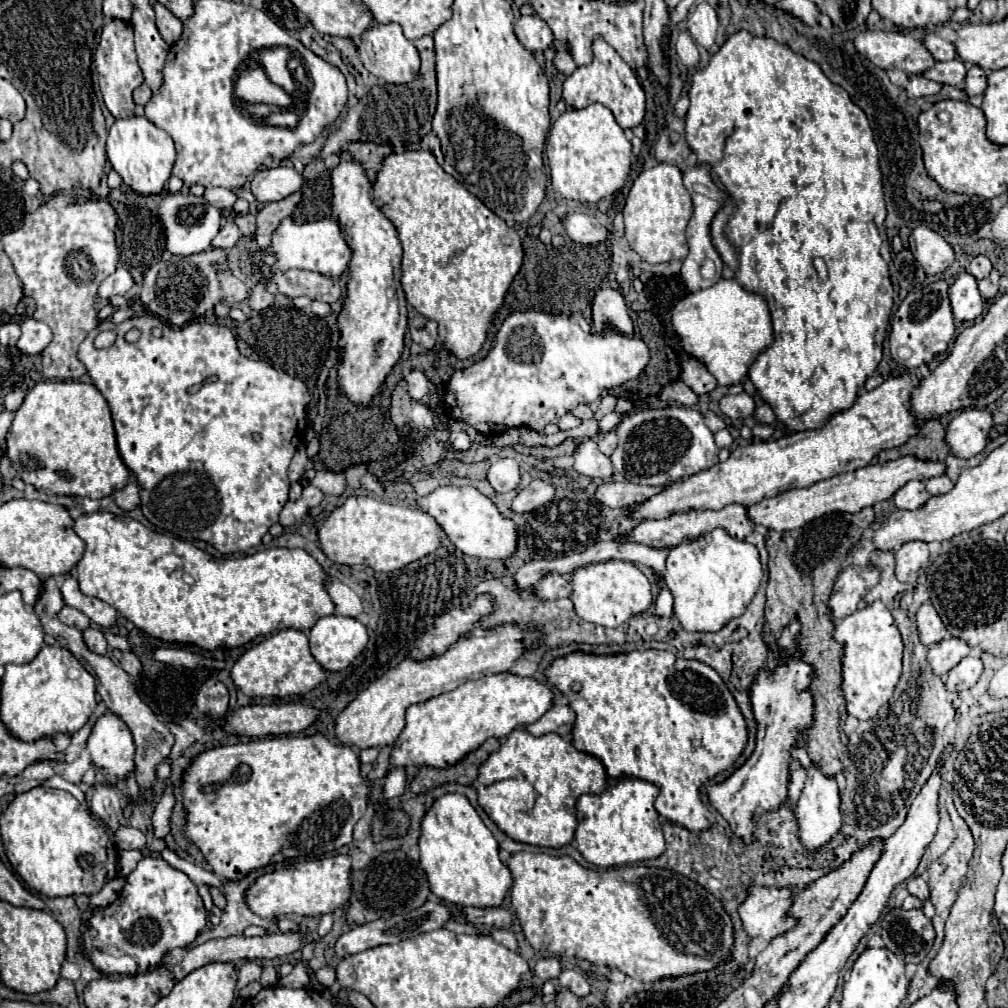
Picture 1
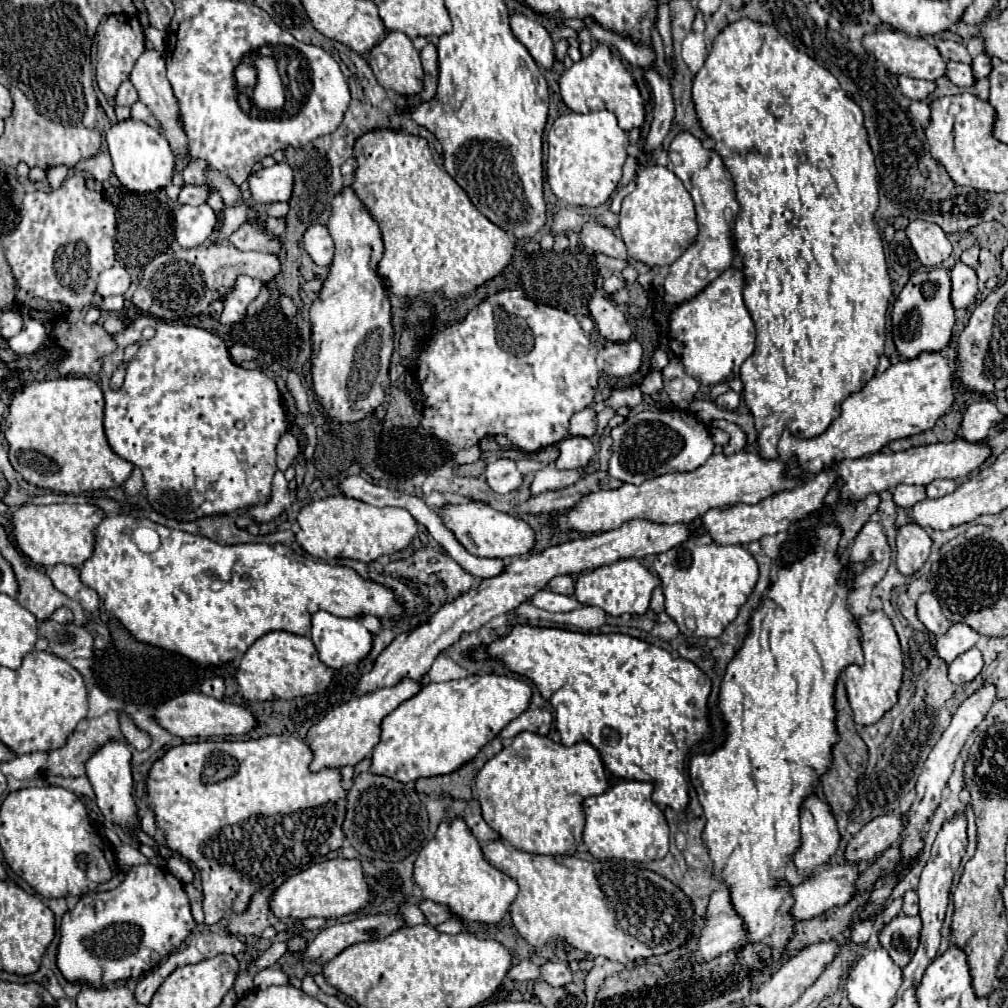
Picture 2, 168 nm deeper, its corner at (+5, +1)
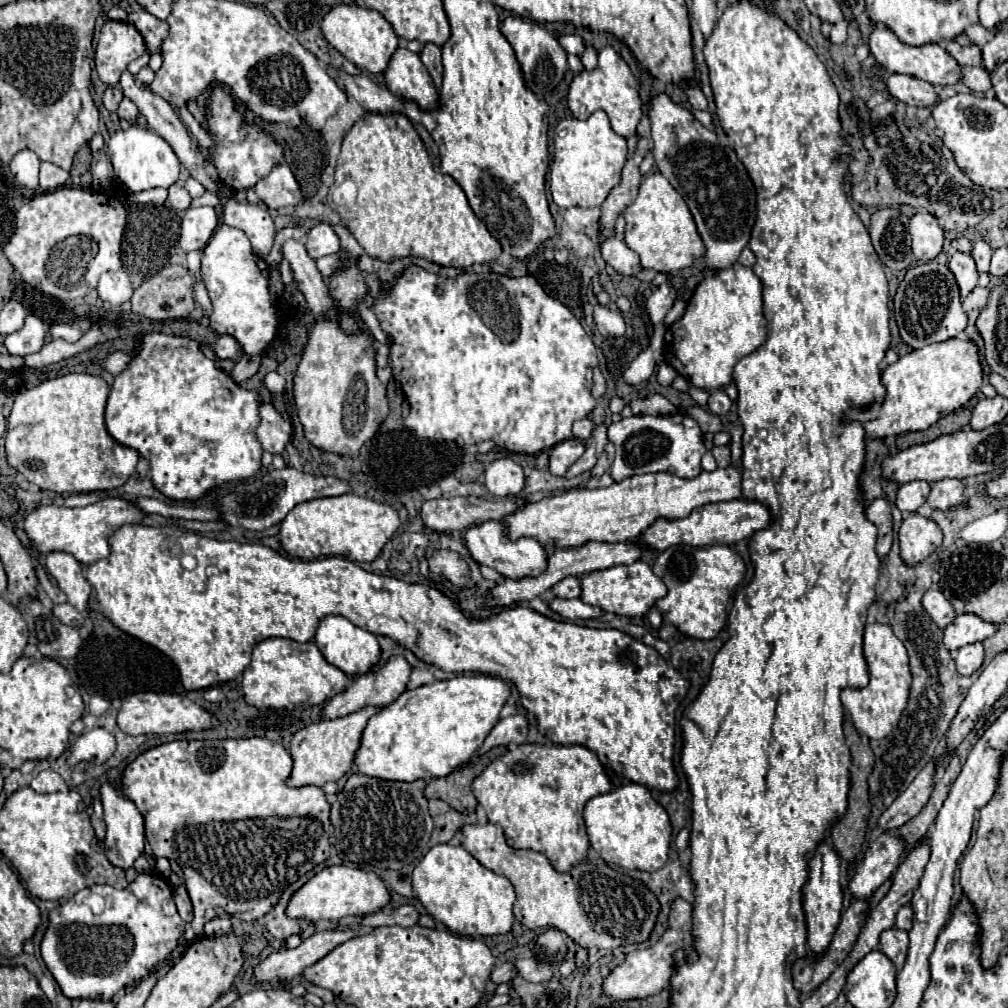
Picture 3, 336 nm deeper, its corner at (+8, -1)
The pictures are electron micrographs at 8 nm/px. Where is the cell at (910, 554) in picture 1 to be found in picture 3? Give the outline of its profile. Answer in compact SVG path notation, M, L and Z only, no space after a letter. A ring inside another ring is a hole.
M912 513L902 521L898 539L900 539L902 561L908 567L914 567L920 561L924 561L936 547L940 547L942 531L932 519Z

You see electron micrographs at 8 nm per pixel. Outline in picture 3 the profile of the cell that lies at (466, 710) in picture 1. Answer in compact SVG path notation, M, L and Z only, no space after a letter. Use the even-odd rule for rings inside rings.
M460 675L446 681L434 681L430 685L422 685L412 691L404 691L394 703L382 707L382 711L368 721L362 733L362 743L356 753L354 765L362 775L388 781L416 781L416 779L430 781L436 777L446 777L464 763L468 763L474 753L478 753L492 727L500 721L500 711L506 705L508 697L510 697L510 685L490 675L472 675L472 677Z

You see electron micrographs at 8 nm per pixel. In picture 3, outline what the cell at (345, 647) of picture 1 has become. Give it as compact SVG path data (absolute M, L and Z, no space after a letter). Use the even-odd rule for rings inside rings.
M326 615L318 623L318 629L316 629L316 635L314 635L314 643L320 649L320 653L324 655L324 659L330 665L334 665L340 671L344 671L346 675L366 673L380 659L380 645L376 641L376 635L366 631L366 629L360 629L360 627L352 625L346 617L340 617L340 615Z

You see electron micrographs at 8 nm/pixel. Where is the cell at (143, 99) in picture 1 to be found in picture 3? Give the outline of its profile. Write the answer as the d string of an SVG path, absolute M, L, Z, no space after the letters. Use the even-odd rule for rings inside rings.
M116 85L116 87L108 87L106 91L104 91L104 107L110 111L110 113L114 113L116 109L118 109L118 105L120 105L120 101L122 101L122 97L124 97L124 93L122 93L122 89Z

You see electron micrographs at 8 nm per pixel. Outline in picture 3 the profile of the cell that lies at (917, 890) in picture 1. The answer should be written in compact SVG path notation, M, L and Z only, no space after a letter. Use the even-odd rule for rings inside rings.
M904 905L904 907L898 911L898 915L896 915L896 927L908 931L908 929L912 927L912 917L914 917L912 907L910 907L910 905Z

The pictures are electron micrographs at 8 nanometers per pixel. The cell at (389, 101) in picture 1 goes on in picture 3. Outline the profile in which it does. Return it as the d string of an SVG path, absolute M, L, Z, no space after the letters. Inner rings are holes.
M426 43L424 51L420 53L420 59L422 63L426 65L432 81L434 81L434 87L440 87L442 85L442 57L440 57L440 47L434 45L434 43Z

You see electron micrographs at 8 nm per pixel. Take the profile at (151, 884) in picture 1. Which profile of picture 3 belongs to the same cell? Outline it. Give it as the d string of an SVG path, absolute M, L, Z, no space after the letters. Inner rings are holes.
M138 873L126 889L114 889L110 885L94 885L82 889L64 905L50 913L50 925L42 941L42 959L62 993L70 999L102 999L108 1001L116 991L138 983L160 961L178 947L178 939L184 935L186 923L180 919L170 883L156 873Z

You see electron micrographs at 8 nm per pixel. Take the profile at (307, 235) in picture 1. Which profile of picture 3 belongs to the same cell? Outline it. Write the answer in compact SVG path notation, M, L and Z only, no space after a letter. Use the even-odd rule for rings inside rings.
M320 223L308 231L306 249L312 259L320 259L326 255L336 255L340 251L340 239L332 231L328 223Z

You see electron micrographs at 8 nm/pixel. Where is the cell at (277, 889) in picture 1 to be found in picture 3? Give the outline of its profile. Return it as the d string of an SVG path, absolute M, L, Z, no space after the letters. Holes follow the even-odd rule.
M332 865L310 877L288 901L286 915L290 919L328 919L328 921L340 921L346 915L362 917L376 913L384 905L388 905L390 893L380 881L380 877L372 871L362 871L358 867L350 865Z

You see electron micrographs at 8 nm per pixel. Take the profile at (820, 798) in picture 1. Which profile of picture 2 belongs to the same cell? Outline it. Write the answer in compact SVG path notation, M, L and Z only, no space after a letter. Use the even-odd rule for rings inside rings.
M821 793L811 795L801 807L801 847L793 859L801 879L809 879L815 867L829 863L839 841L841 835L829 805Z

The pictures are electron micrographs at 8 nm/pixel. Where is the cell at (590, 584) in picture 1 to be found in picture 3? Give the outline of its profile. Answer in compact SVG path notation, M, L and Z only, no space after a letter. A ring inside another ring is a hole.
M636 561L632 565L614 565L604 571L588 573L582 579L582 595L580 599L588 605L600 607L602 611L614 613L614 615L626 615L626 617L642 617L648 613L648 609L666 593L664 581L656 577L646 561Z

